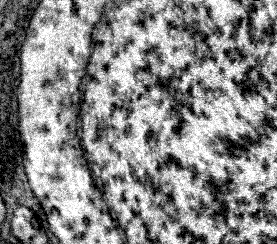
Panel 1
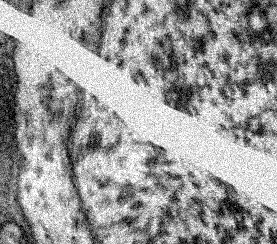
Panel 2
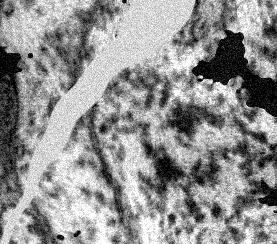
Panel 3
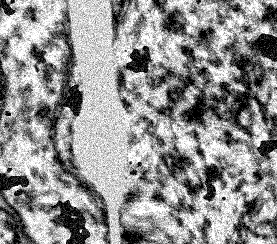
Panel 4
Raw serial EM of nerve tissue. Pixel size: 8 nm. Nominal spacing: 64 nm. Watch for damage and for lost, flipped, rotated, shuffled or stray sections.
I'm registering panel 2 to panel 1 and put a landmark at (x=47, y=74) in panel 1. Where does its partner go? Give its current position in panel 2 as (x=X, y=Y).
(x=44, y=79)

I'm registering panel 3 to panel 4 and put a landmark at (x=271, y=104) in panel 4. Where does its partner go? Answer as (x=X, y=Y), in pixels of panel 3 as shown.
(x=267, y=121)

